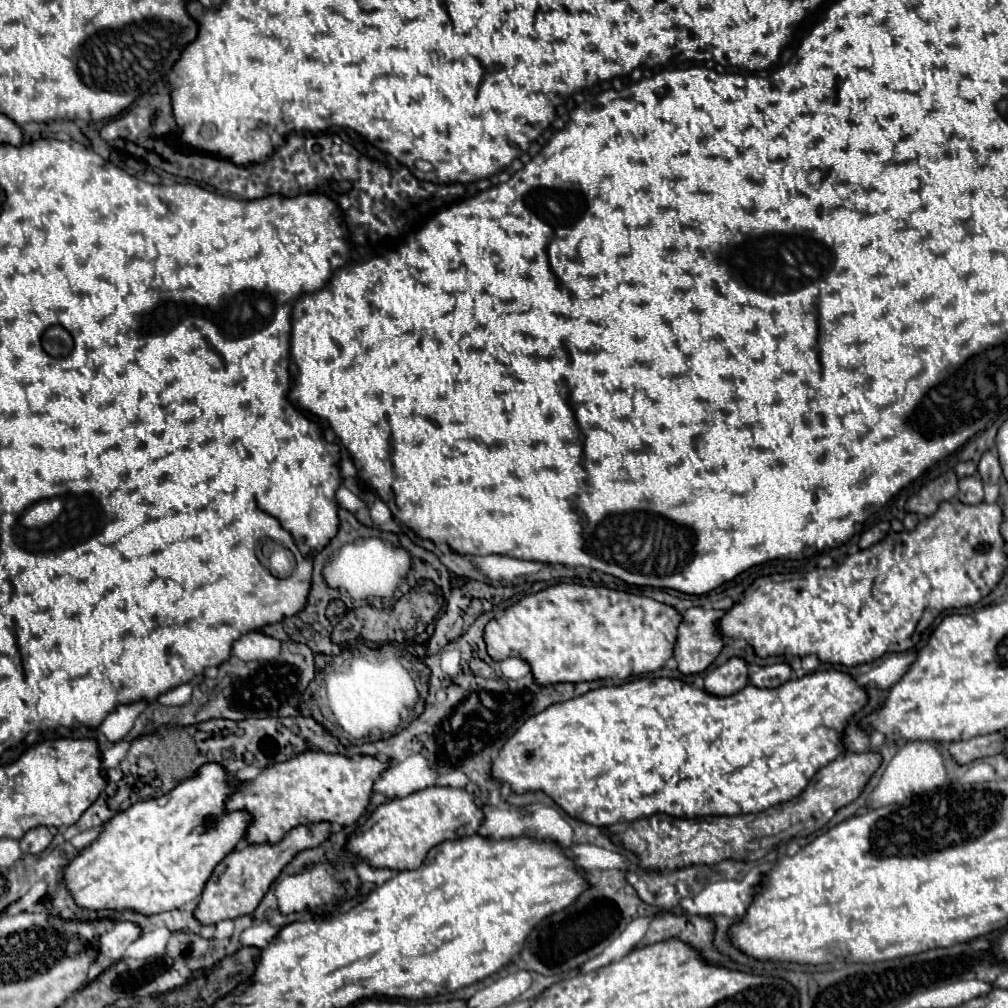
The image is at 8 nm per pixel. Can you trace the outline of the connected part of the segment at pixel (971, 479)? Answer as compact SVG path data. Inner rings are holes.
M968 476L960 480L960 500L964 504L978 504L982 502L982 480L978 476Z

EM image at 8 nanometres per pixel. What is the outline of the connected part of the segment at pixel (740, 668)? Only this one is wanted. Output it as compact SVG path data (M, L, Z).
M730 658L726 664L714 668L704 678L704 690L714 696L730 696L748 684L748 666L740 658Z

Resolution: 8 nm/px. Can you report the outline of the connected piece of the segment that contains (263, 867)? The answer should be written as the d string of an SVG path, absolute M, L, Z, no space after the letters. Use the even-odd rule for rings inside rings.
M310 824L310 826L298 826L290 830L282 842L270 846L270 844L256 844L256 846L244 846L230 852L212 872L212 878L208 878L200 902L194 908L194 916L200 924L216 924L220 920L234 920L238 916L252 914L256 906L260 904L262 896L270 888L270 884L280 876L280 870L304 848L316 848L330 836L330 824Z

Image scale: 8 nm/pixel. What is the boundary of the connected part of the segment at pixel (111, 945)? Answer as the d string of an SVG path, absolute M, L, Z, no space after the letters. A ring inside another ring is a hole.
M118 922L112 930L102 934L98 938L98 958L96 962L106 962L106 960L120 960L124 958L126 948L140 936L140 928L132 922Z

